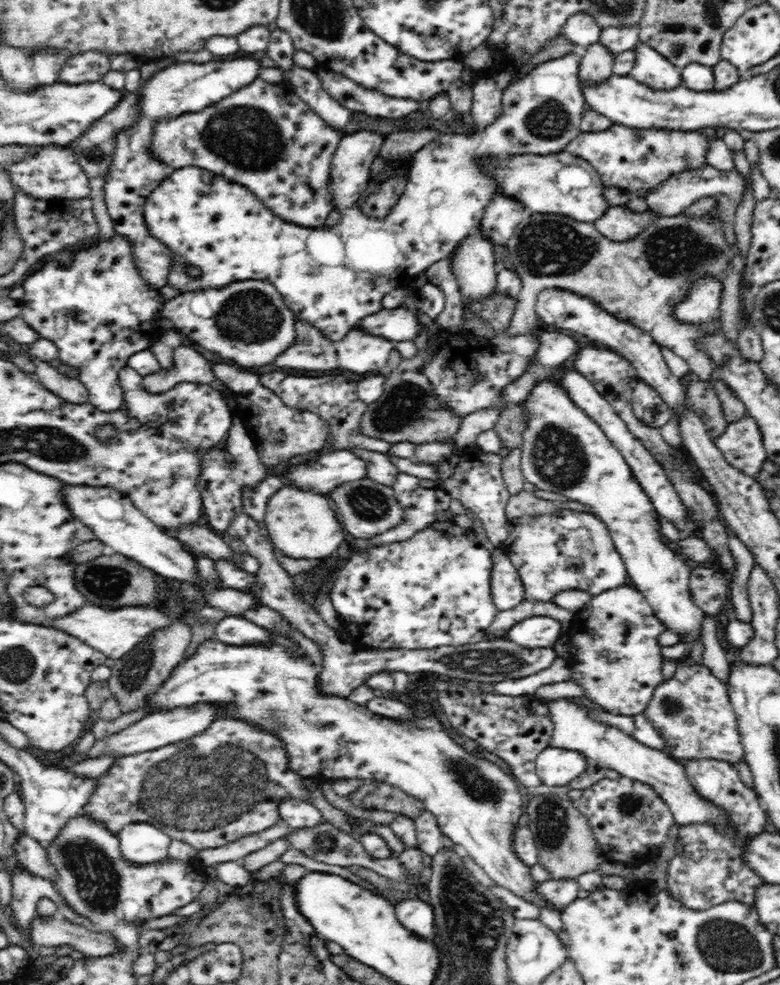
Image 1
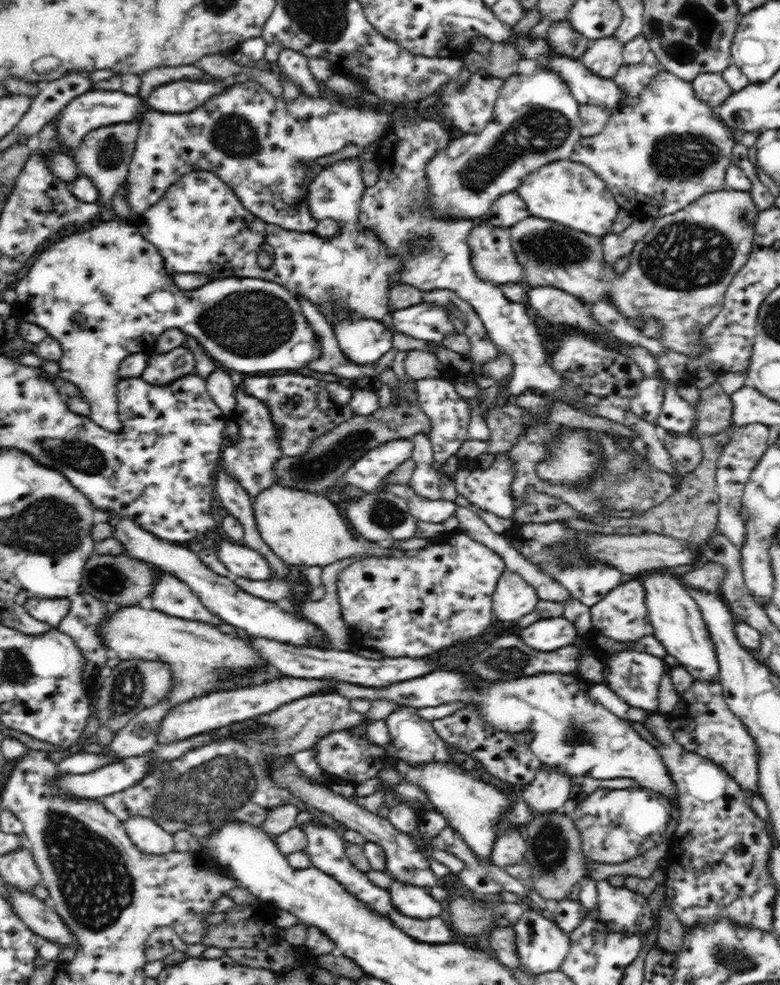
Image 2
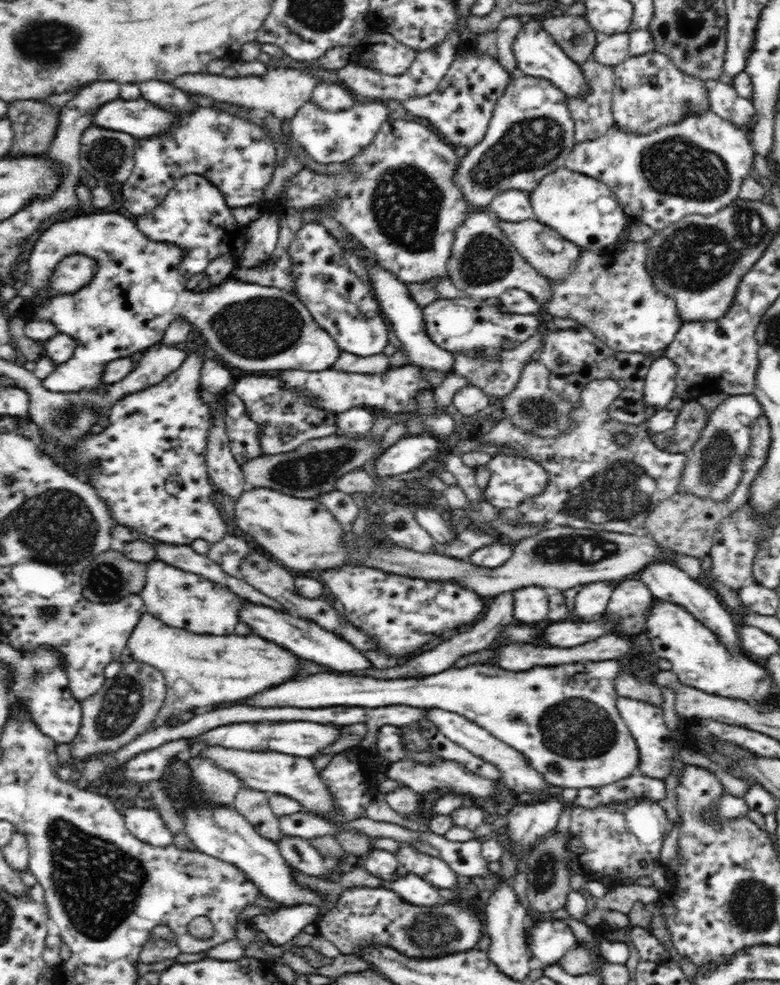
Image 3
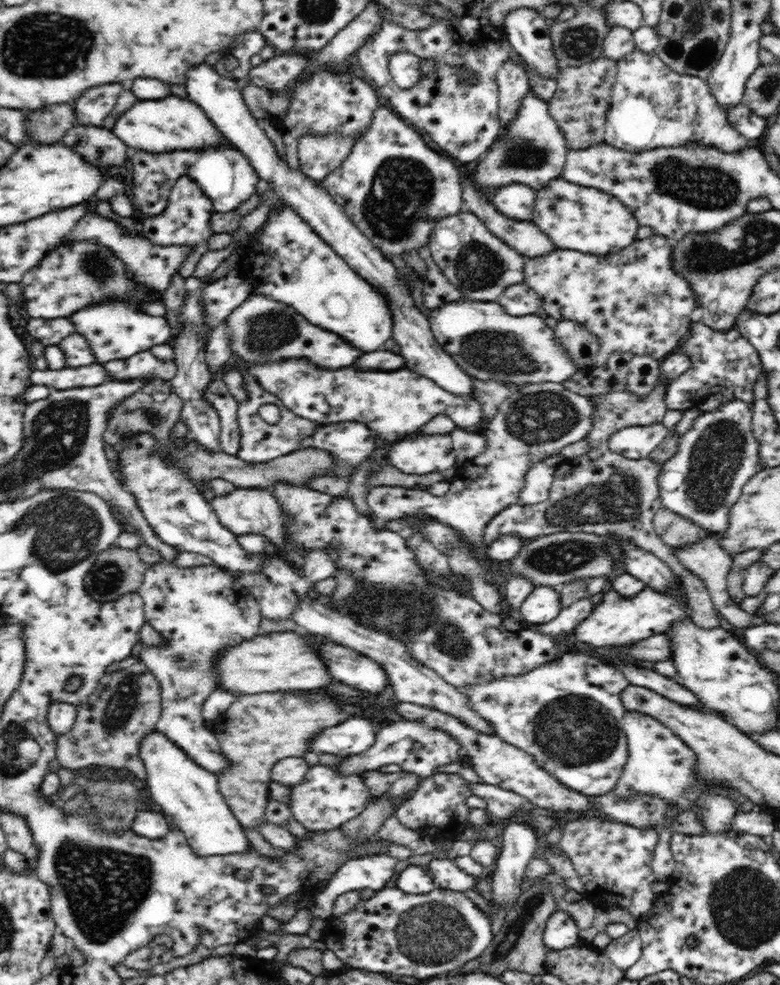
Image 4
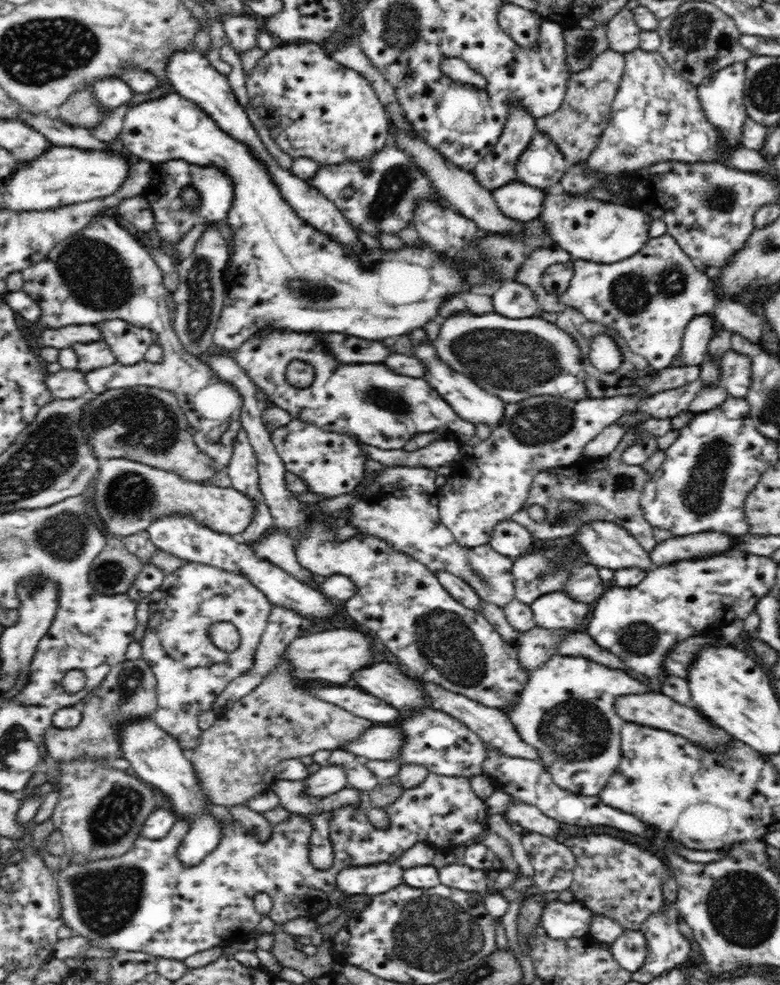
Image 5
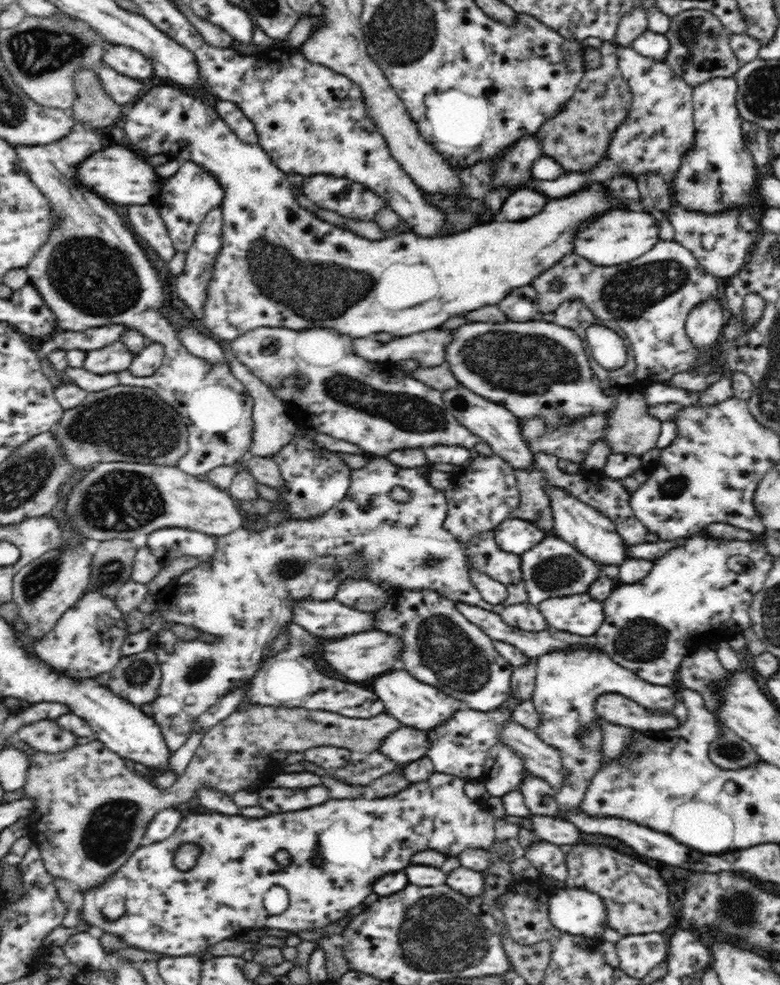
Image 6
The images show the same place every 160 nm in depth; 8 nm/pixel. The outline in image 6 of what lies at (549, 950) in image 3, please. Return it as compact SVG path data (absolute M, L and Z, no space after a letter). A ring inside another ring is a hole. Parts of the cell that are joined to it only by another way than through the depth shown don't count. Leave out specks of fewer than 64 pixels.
M564 886L552 893L549 904L550 921L562 933L602 940L608 914L598 894Z

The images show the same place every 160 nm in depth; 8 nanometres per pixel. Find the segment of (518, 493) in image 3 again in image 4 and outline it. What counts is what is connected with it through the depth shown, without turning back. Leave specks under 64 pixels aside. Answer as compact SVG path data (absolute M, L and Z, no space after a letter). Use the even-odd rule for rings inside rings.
M561 455L550 456L542 464L532 466L527 472L526 486L520 492L522 505L536 505L548 499L556 468L566 459Z

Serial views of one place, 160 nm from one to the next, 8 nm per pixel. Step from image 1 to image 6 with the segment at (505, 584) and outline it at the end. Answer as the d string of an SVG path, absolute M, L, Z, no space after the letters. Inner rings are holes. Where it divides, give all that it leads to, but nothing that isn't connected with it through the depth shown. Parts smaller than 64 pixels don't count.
M588 592L560 598L547 598L537 604L551 629L558 629L579 637L594 638L604 622L603 602Z

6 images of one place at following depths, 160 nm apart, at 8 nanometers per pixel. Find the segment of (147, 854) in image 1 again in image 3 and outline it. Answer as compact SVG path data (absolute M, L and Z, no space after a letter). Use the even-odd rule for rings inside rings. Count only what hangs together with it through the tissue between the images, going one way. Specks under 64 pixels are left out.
M130 807L123 815L127 829L142 842L152 846L173 844L173 834L168 830L162 815L154 808Z

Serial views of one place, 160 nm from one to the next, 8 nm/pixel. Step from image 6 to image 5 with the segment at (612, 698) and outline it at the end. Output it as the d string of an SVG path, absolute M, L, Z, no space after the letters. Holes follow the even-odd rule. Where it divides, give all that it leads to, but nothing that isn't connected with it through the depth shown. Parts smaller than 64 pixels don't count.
M662 692L623 695L615 701L614 711L616 711L616 715L618 715L623 722L631 722L650 728L658 728L658 730L673 732L674 734L679 734L680 736L684 736L684 738L690 739L700 746L705 746L710 750L722 748L722 744L726 744L726 742L732 740L732 737L726 733L724 729L718 726L712 727L709 718L700 716L692 707L678 704L678 702L665 696Z

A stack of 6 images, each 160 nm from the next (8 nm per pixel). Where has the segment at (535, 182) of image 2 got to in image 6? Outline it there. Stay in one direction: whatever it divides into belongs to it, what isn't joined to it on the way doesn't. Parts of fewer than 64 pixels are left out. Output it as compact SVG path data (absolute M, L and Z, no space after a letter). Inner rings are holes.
M614 210L583 226L574 239L575 253L598 266L616 266L640 258L660 241L658 222L646 212Z

